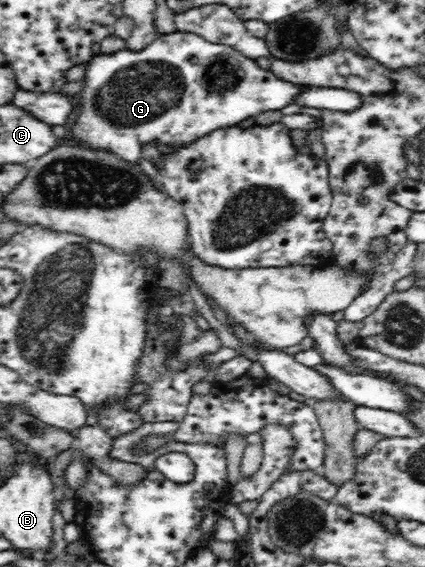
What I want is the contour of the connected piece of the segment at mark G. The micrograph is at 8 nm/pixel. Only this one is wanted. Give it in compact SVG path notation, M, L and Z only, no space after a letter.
M174 31L168 34L158 35L158 38L154 40L154 42L151 42L142 50L134 51L124 48L110 54L104 54L102 52L93 54L92 58L86 63L85 77L83 78L85 83L76 97L76 105L78 105L76 123L70 126L72 138L74 138L76 142L80 142L80 145L83 145L86 148L113 152L122 160L136 166L139 164L140 160L142 160L142 148L148 146L148 143L151 143L152 145L167 144L168 146L190 146L194 144L198 138L210 134L212 130L236 126L239 122L242 122L242 120L255 117L257 114L260 114L260 112L266 112L266 110L280 110L281 108L284 108L284 106L288 106L288 104L295 102L296 97L301 93L301 90L308 87L302 84L294 84L282 80L280 77L277 77L271 69L262 69L256 64L255 59L244 56L232 47L208 42L205 38L200 37L200 35L196 33L184 31Z

